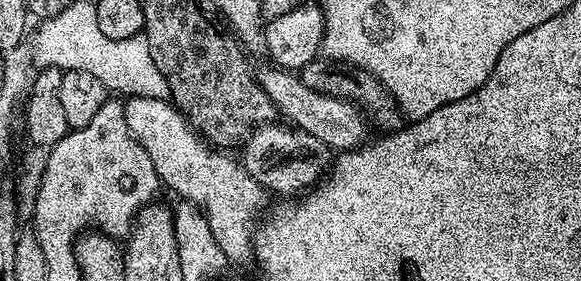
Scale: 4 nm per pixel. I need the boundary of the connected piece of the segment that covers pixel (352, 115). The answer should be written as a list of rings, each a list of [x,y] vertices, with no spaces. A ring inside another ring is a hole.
[[[265,64],[262,70],[256,71],[256,75],[257,83],[267,92],[278,115],[297,129],[315,136],[315,140],[323,140],[323,144],[328,146],[330,151],[355,150],[366,141],[367,119],[362,110],[352,102],[315,92],[315,88],[307,88],[307,84],[303,84],[303,80],[294,71],[282,70],[272,64]]]

